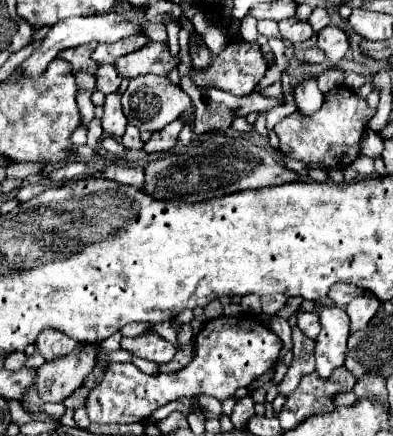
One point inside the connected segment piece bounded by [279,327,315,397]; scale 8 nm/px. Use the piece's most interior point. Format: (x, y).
(303, 361)

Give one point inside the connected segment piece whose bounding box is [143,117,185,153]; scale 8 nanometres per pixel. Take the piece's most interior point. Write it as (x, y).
(163, 140)

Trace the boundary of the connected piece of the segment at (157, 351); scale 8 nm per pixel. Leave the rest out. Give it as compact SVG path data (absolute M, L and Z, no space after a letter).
M149 333L149 335L139 335L133 339L125 339L121 341L121 349L131 351L135 357L141 359L149 359L155 361L157 365L161 363L169 363L175 355L175 345L171 345L169 341L165 341L163 337L159 337L157 333Z

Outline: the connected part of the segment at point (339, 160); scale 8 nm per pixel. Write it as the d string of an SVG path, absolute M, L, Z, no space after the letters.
M337 85L325 93L323 107L313 115L305 117L301 111L285 117L275 125L275 133L279 135L279 149L289 157L309 163L319 163L323 167L347 167L359 155L359 143L369 119L375 115L375 109L367 105L367 99L359 97L353 89L345 85Z

